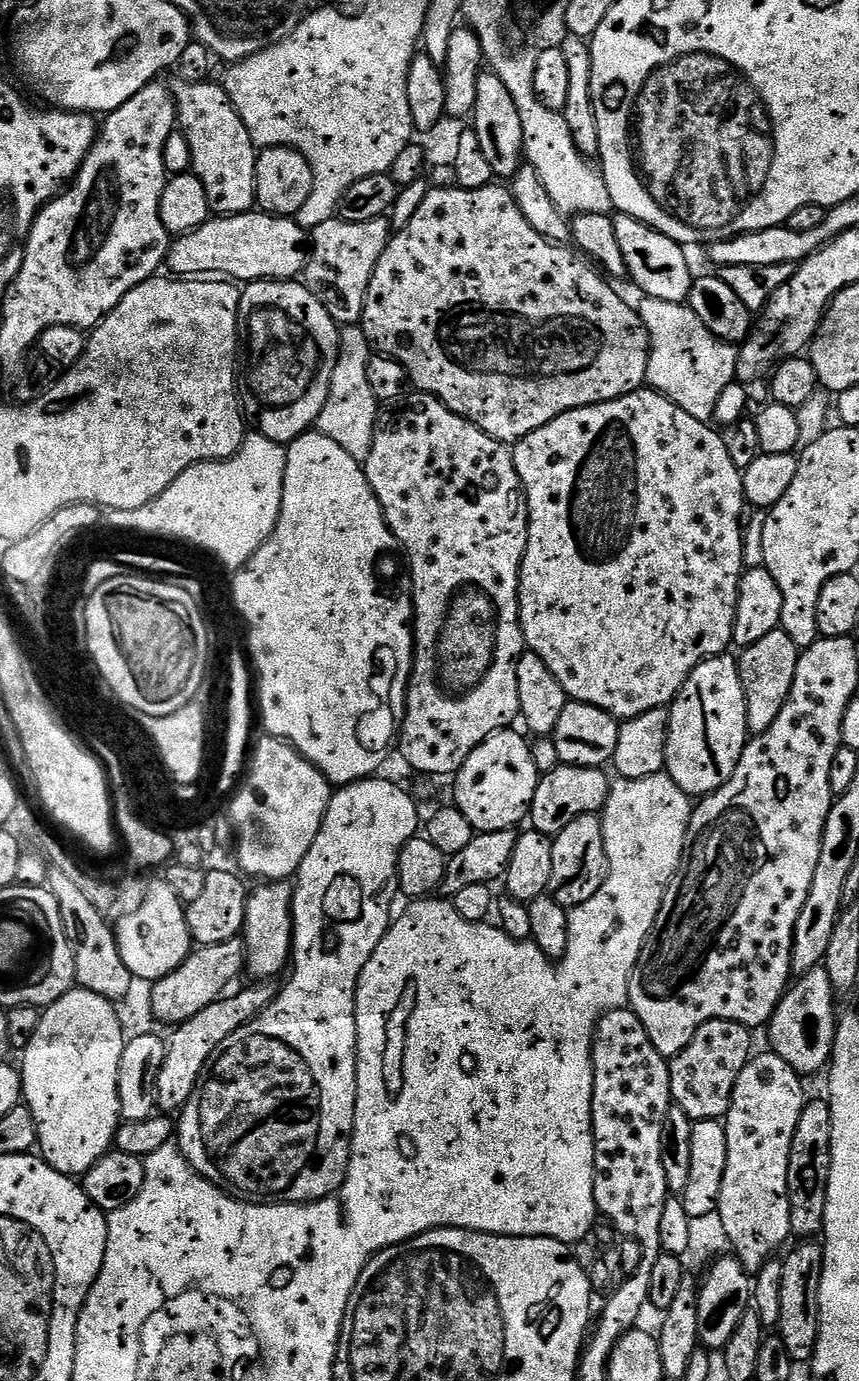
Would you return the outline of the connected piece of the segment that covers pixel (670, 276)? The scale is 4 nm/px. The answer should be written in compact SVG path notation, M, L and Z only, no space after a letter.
M617 215L613 226L625 258L627 275L644 291L643 295L662 302L685 303L692 289L694 271L688 265L688 256L684 253L687 251L682 245L629 216Z

